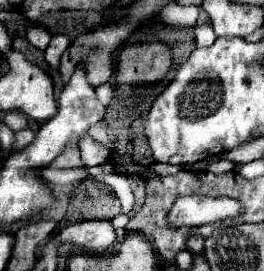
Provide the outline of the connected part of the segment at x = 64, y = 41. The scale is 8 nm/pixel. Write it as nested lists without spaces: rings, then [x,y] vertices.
[[[54,35],[48,49],[46,49],[46,61],[52,65],[52,67],[58,67],[58,61],[62,57],[62,53],[68,49],[70,45],[70,39],[68,35]]]

